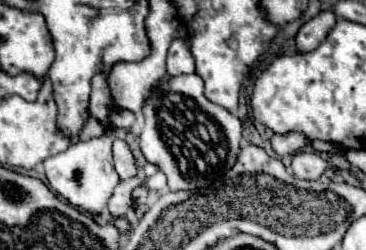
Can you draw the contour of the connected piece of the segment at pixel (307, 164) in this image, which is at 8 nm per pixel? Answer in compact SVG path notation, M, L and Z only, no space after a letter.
M295 153L293 155L293 173L299 177L299 179L319 179L325 169L329 167L329 163L325 159L321 159L317 153Z

